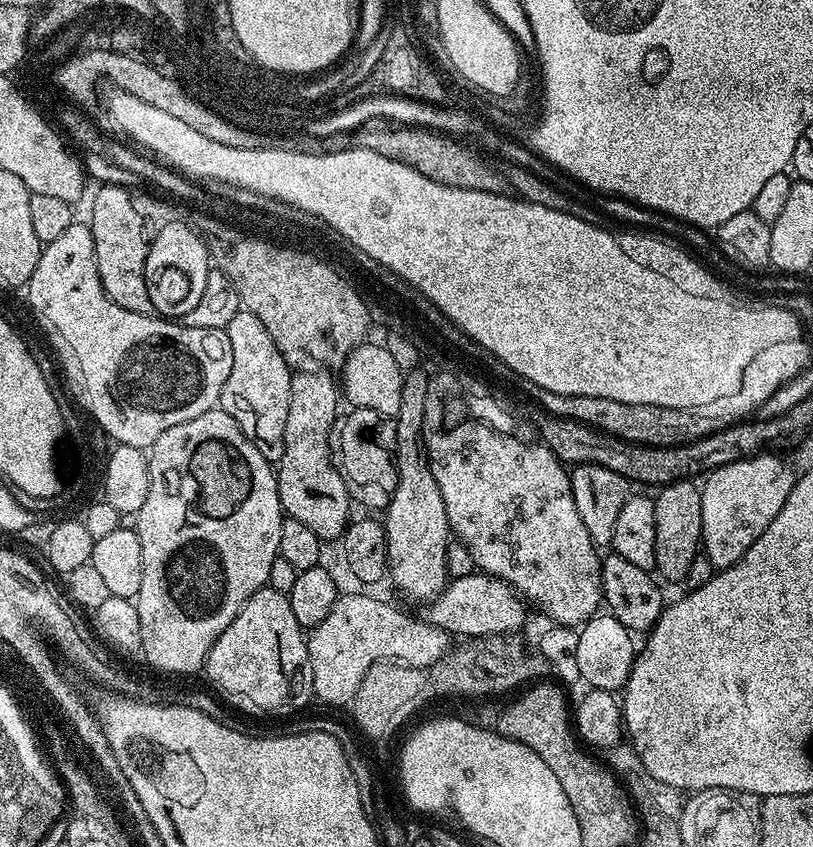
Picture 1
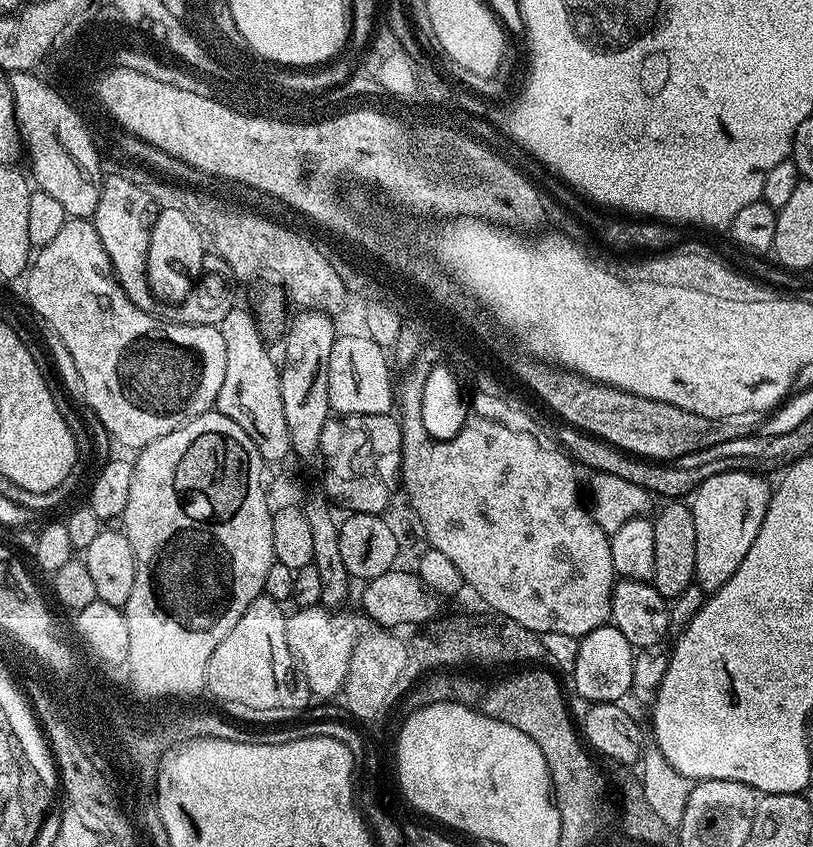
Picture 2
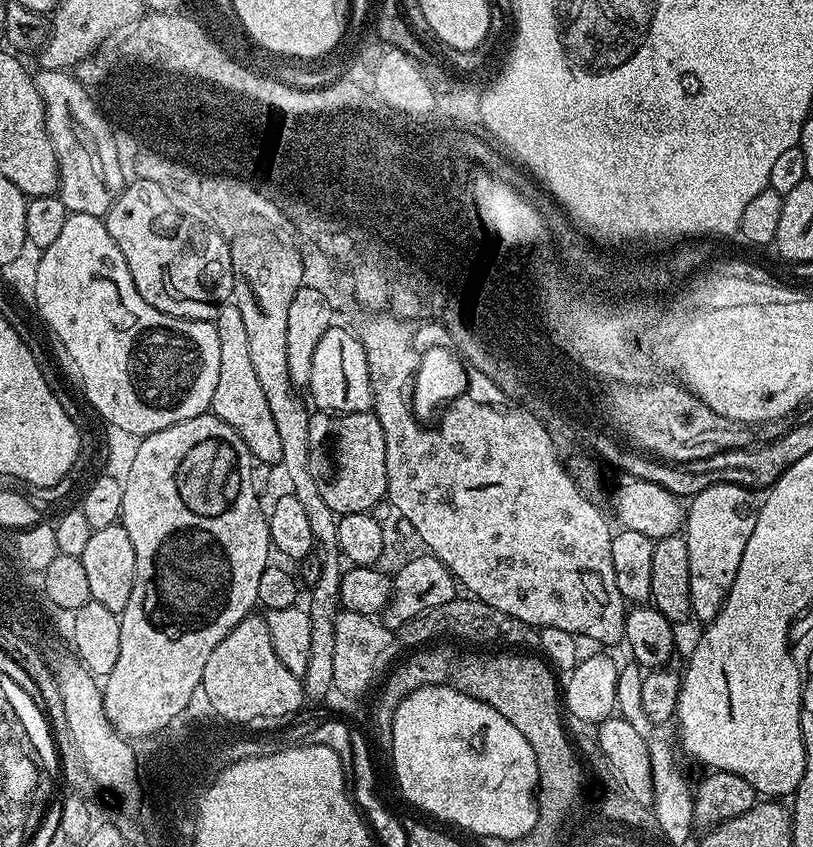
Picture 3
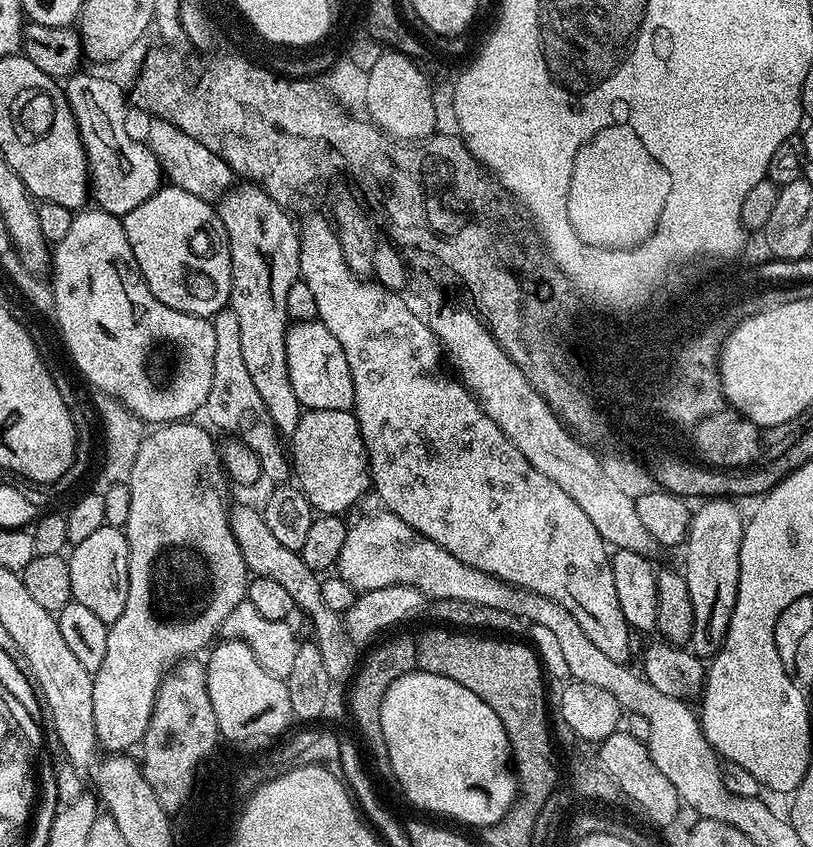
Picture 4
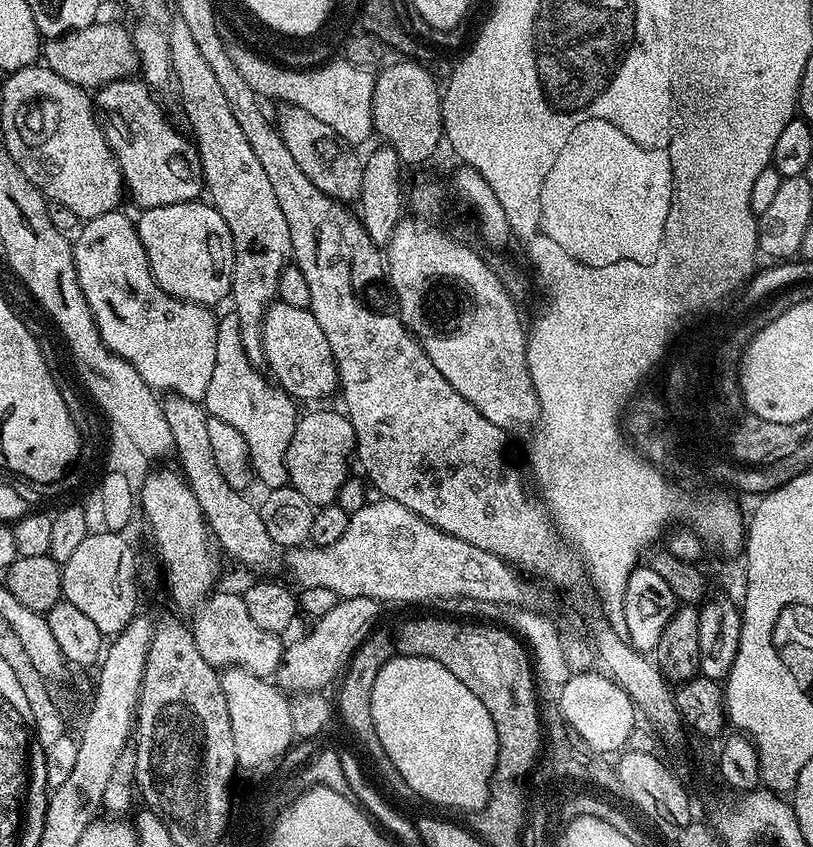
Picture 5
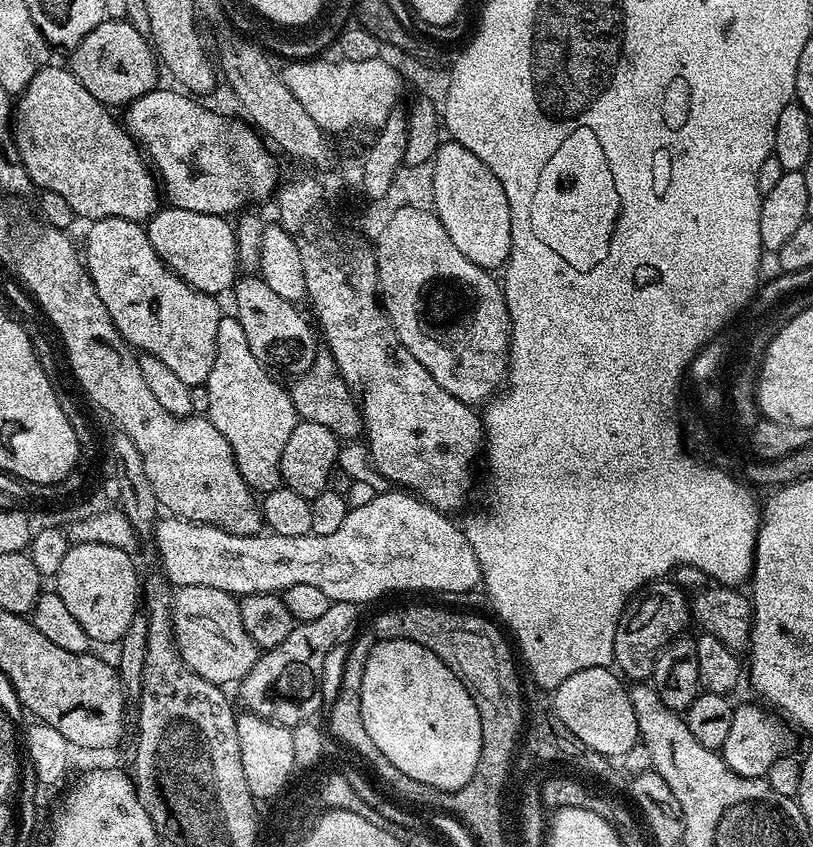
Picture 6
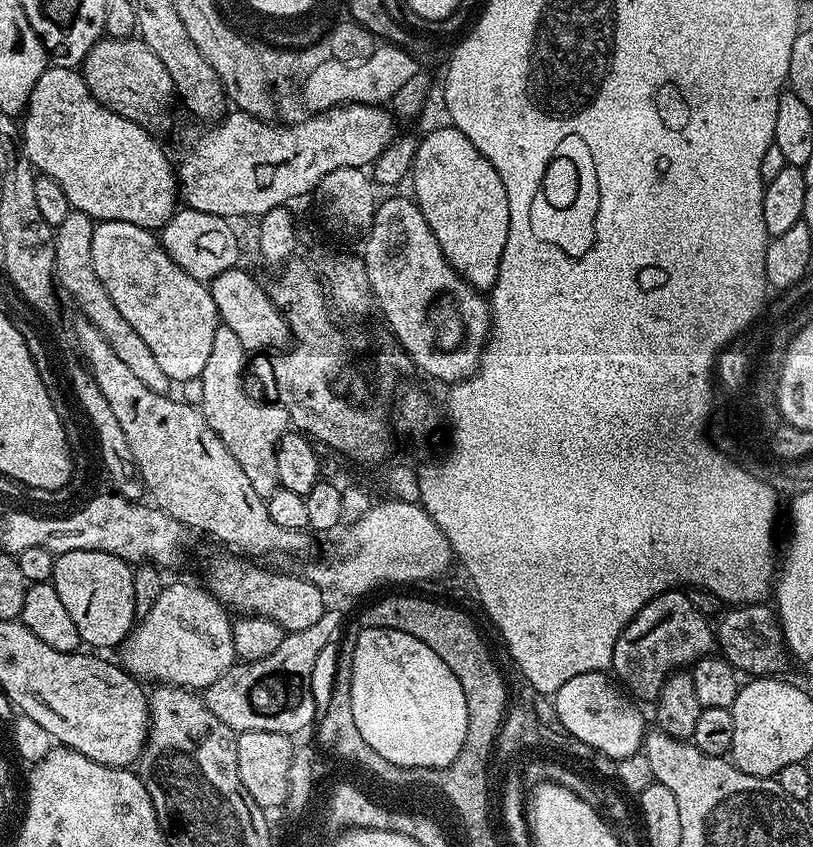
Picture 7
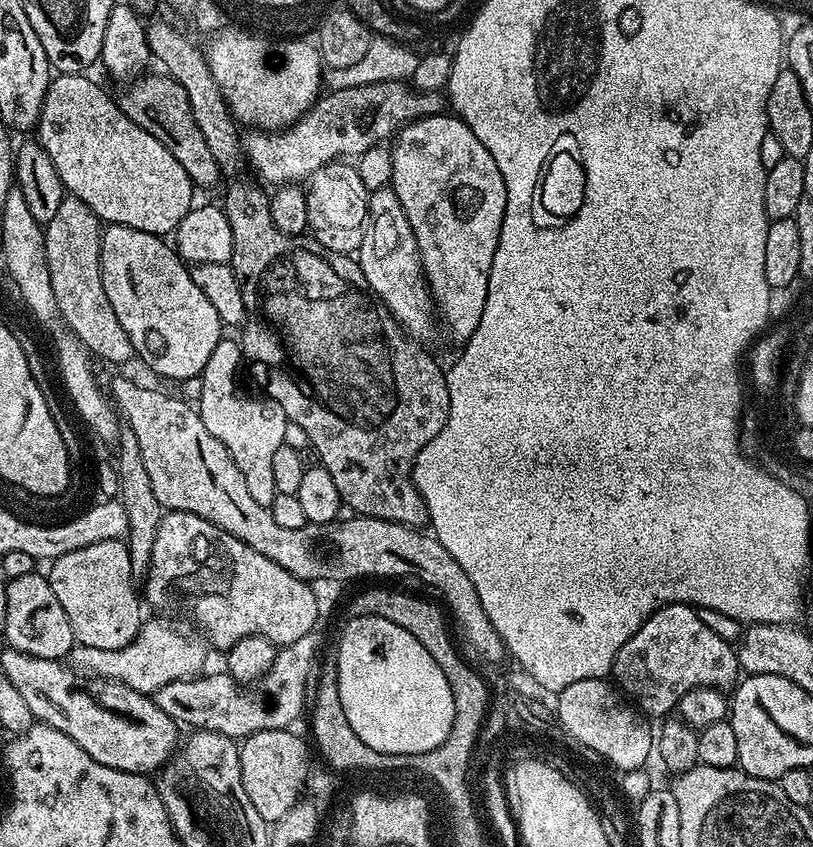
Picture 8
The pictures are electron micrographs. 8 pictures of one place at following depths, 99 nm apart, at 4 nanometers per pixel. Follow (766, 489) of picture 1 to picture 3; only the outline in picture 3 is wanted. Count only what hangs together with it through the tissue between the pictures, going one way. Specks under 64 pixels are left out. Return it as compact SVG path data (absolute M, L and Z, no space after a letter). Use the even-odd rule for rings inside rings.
M711 484L691 497L687 505L682 535L686 550L690 550L690 602L692 616L701 622L713 620L719 614L738 574L742 550L746 550L746 542L754 534L758 504L752 496L749 489L737 484Z

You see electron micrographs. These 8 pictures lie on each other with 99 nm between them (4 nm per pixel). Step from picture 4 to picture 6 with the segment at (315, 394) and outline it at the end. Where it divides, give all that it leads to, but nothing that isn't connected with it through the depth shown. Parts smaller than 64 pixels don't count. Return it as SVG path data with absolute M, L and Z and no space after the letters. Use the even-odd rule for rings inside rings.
M244 275L237 279L230 297L232 296L233 302L236 303L234 315L246 334L246 342L250 342L254 358L258 358L260 364L272 370L281 368L284 372L311 373L312 363L316 360L318 336L310 320L308 325L307 318L296 309L299 307L291 300L278 298L278 294L274 294L274 290L270 290L270 286L266 286L266 282L260 279L259 275Z

